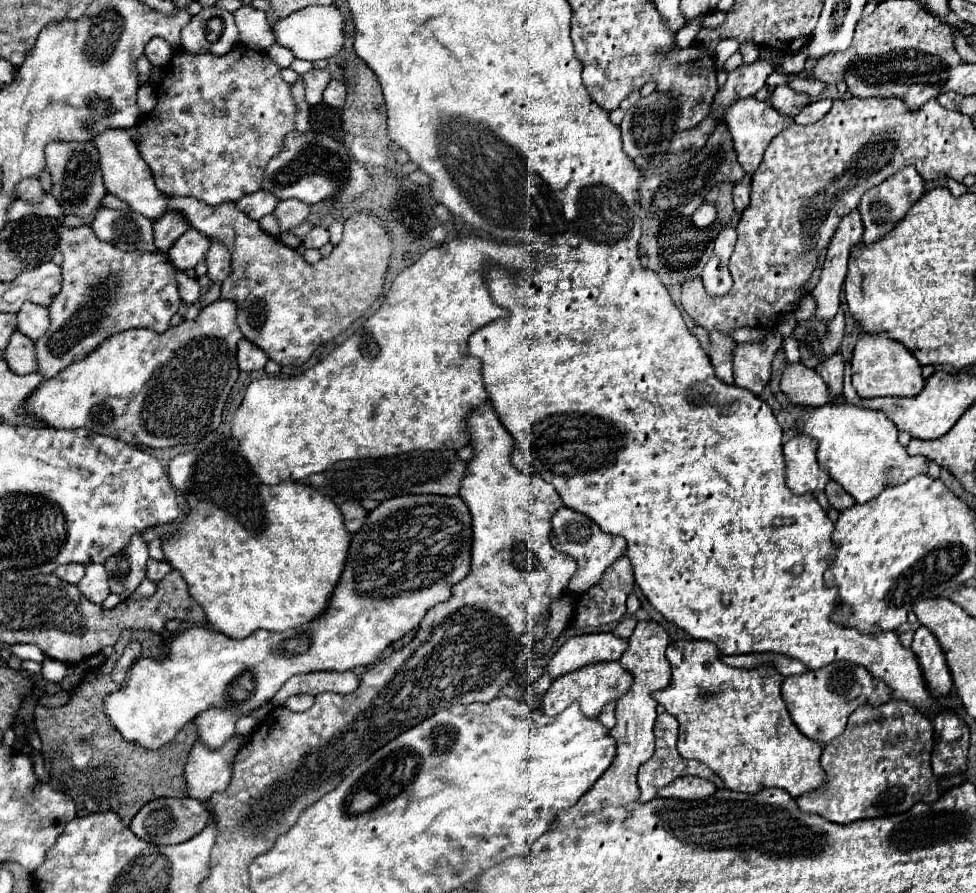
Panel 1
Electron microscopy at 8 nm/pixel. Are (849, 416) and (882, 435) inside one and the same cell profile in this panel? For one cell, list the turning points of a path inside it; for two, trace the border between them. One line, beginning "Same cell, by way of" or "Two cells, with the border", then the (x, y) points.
Same cell, by way of (880, 433)

